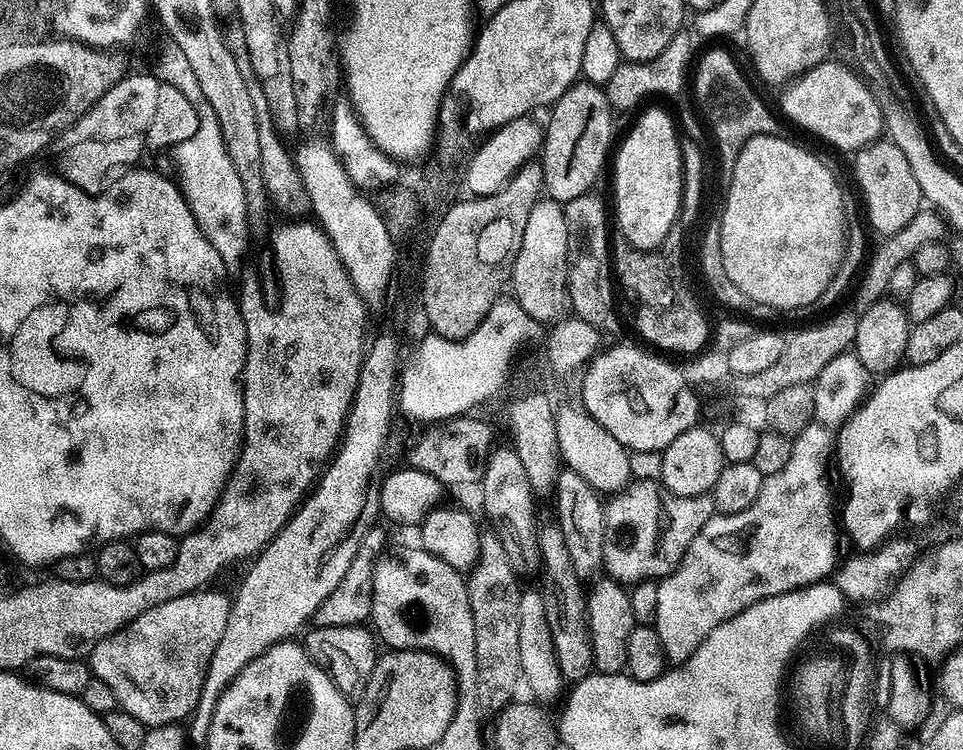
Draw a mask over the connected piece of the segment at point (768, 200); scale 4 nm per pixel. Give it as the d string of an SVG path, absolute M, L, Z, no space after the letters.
M783 135L779 136L755 136L750 138L742 146L735 164L731 165L732 181L728 184L728 196L723 197L724 212L721 214L721 252L722 262L730 282L742 290L754 302L765 304L769 310L776 308L808 308L819 301L820 295L830 286L834 274L840 268L840 262L844 258L846 251L846 215L844 216L844 196L840 193L840 184L836 181L836 176L815 156L812 152L807 152L800 144L795 144L792 140L784 140Z

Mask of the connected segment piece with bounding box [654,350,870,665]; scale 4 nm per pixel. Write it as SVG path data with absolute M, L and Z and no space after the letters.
M847 350L826 363L826 366L823 367L822 372L818 374L814 381L814 414L812 415L812 420L806 426L806 430L802 430L802 434L798 434L792 440L790 459L786 461L786 466L782 466L782 470L778 470L778 474L764 478L762 490L758 490L758 498L754 498L754 502L750 502L750 506L746 506L746 510L742 510L738 514L726 514L725 516L717 514L712 516L710 522L706 522L706 526L702 526L702 530L698 530L698 534L694 534L694 542L690 542L690 546L684 551L684 556L681 558L680 565L676 568L675 572L671 572L659 581L658 614L656 615L654 627L664 647L664 655L673 665L678 665L682 661L688 660L690 654L694 654L694 650L698 650L698 646L702 646L704 639L714 629L722 626L722 622L734 618L742 610L746 610L766 598L774 598L778 594L786 594L811 584L827 581L836 572L838 567L838 559L836 560L836 526L838 530L838 516L837 513L836 516L832 513L832 488L828 485L828 459L833 459L840 428L856 413L856 409L860 407L862 401L869 395L870 384L868 388L868 380L870 380L870 374L866 370L866 366L862 366L862 362L851 351Z

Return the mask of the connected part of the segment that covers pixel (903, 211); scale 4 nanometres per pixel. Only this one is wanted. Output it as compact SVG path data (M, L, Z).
M881 138L879 140L876 140L872 144L867 144L865 148L859 149L859 151L855 153L854 159L856 159L856 161L853 162L852 168L854 171L856 171L856 184L858 187L860 187L861 194L864 195L865 206L868 207L869 221L867 220L867 223L870 225L870 228L870 223L872 223L873 230L876 232L881 232L881 237L890 237L894 235L895 232L902 230L902 228L906 226L906 224L910 222L910 220L914 218L914 216L918 214L918 212L922 209L922 197L920 195L920 187L918 186L918 182L914 178L914 174L910 171L910 162L906 162L906 157L903 156L902 150L898 150L898 146L894 146L892 144L892 141L887 138Z

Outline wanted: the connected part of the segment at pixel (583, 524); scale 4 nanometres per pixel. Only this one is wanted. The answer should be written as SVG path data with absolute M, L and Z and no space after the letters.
M561 470L554 493L556 500L555 519L566 538L566 550L570 553L570 563L574 574L582 582L592 582L604 572L604 505L601 493L587 484L581 474Z

